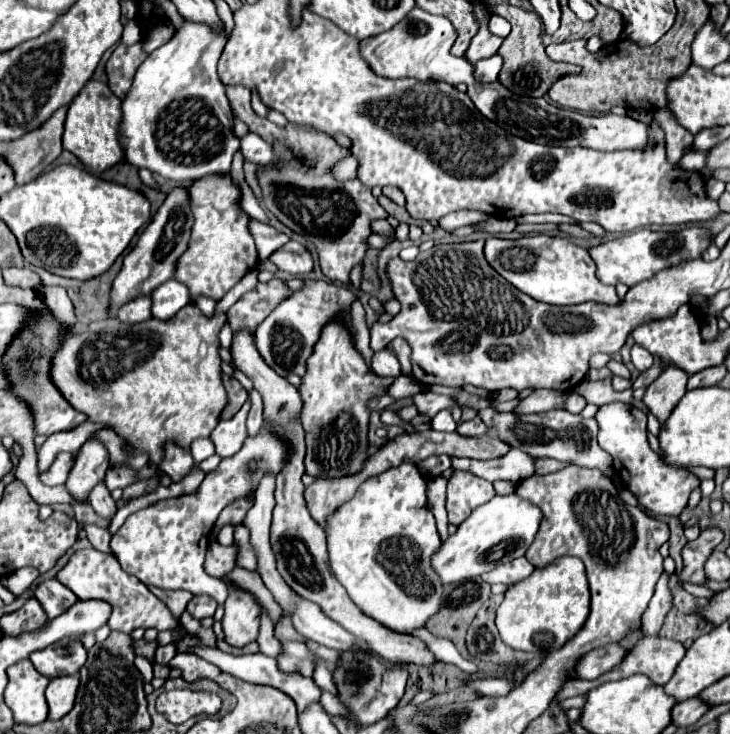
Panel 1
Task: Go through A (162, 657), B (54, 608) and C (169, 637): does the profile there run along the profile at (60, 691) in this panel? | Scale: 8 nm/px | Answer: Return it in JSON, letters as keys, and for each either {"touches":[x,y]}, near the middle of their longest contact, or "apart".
{"A":"apart","B":"apart","C":"apart"}

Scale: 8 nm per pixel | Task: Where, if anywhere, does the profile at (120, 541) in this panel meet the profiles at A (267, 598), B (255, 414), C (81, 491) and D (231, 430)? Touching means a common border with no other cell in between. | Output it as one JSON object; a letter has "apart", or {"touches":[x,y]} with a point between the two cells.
{"A":{"touches":[227,581]},"B":{"touches":[258,430]},"C":"apart","D":{"touches":[237,451]}}

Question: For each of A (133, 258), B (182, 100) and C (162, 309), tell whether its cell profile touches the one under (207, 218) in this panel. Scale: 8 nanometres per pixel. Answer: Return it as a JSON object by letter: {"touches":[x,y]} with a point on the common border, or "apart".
{"A":{"touches":[190,229]},"B":{"touches":[211,174]},"C":{"touches":[186,285]}}

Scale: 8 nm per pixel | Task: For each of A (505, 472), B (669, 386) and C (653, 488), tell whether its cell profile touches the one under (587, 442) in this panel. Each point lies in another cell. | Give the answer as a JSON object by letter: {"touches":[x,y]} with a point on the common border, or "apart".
{"A":{"touches":[523,452]},"B":"apart","C":{"touches":[603,448]}}

